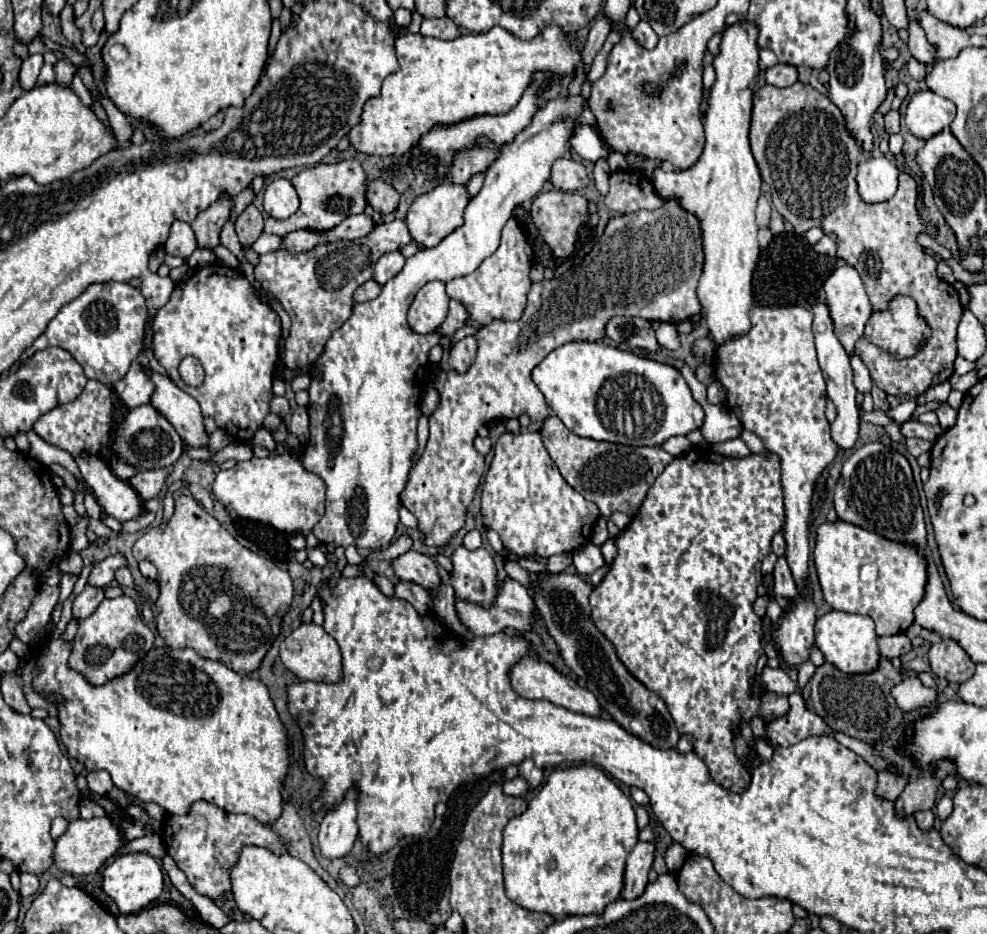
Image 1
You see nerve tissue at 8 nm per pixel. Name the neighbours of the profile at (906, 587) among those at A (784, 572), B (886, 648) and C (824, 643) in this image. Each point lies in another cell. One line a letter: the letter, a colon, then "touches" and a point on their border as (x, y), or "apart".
A: apart
B: touches (891, 635)
C: touches (861, 614)

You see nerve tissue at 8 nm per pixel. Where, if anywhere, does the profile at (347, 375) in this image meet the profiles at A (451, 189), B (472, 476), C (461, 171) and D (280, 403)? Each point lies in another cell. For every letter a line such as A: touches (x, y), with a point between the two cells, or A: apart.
A: touches (451, 231)
B: touches (406, 483)
C: touches (494, 160)
D: apart

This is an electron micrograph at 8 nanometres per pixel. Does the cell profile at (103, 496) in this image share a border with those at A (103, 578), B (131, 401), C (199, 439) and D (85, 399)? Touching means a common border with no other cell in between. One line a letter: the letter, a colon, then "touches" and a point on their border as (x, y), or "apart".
A: apart
B: apart
C: apart
D: touches (86, 451)

